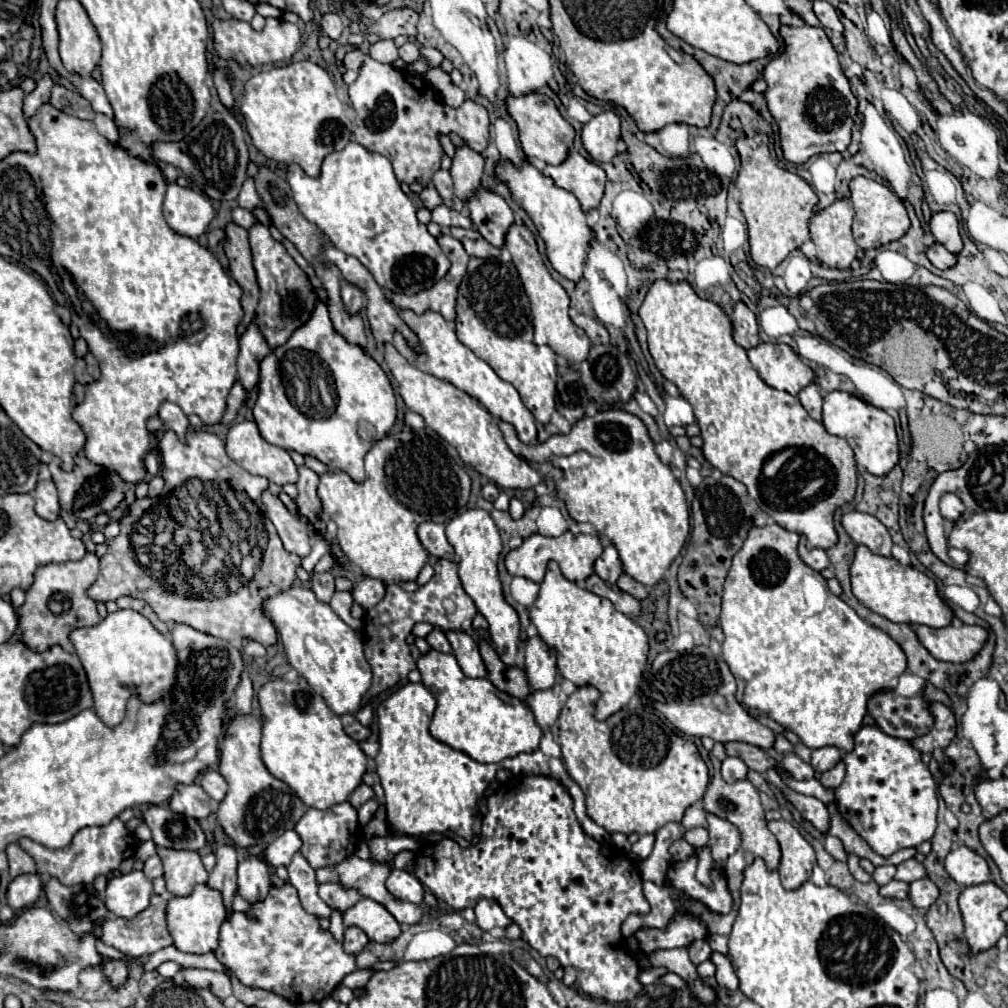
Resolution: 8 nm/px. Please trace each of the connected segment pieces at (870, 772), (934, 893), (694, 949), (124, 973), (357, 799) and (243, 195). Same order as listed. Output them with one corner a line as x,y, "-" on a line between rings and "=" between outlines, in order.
862,726
854,734
854,750
846,754
846,778
842,786
836,790
838,800
838,812
840,816
870,844
874,852
888,858
894,852
902,848
918,846
934,836
936,830
936,810
938,810
938,798
936,798
936,782
928,770
928,766
922,762
920,752
908,744
908,740
892,738
884,734
878,726
=
920,878
920,880
914,880
910,884
908,896
910,896
910,902
918,910
928,910
930,904
938,898
938,888
930,878
=
696,940
696,942
690,946
690,960
692,960
696,966
702,964
702,962
706,962
706,960
710,958
710,954
712,954
712,950
710,950
710,946
708,946
706,940
=
108,960
108,962
104,964
104,972
108,974
110,982
118,988
118,986
122,986
122,984
126,982
126,978
128,978
128,962
126,962
126,960
=
360,784
352,794
350,794
350,804
354,806
354,808
360,808
364,802
368,802
370,798
374,796
374,790
368,786
368,784
=
246,178
242,192
238,196
238,204
240,204
240,208
246,208
246,210
254,210
254,208
264,206
264,202
262,202
256,186
254,186
254,178

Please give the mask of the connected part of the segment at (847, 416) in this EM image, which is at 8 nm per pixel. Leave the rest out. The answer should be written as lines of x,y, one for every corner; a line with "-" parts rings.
828,392
824,396
822,406
822,424
828,430
828,434
844,438
850,444
850,448
854,450
856,464
862,466
866,472
874,476
886,476
896,466
898,462
896,428
892,416
886,414
884,410
866,404
864,400
858,400
848,392

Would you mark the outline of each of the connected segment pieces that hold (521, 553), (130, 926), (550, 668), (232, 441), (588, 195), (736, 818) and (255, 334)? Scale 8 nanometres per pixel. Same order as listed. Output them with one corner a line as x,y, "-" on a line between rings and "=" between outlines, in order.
564,532
558,538
548,538
548,536
542,536
542,534
532,534
530,538
526,538
522,542
520,548
508,552
508,556
504,558
504,564
506,564
508,574
522,576
522,578
528,578
528,580
540,584
542,578
544,578
546,564
550,560
556,560
560,564
560,570
562,570
566,580
570,580
570,582
584,582
594,572
594,560
600,554
602,554
602,544
600,544
600,540
596,536
590,536
590,534
=
156,878
154,880
154,892
152,892
152,900
150,906
146,910
142,910
140,914
136,914
134,918
114,918
114,920
104,920
102,922
102,936
100,940
108,946
114,946
116,950
120,950
126,956
134,956
134,958
142,958
142,956
150,956
160,948
166,948
172,944
172,936
168,934
166,928
166,904
170,900
170,892
166,892
164,880
=
540,636
528,638
524,648
524,670
532,690
548,690
556,682
556,654
=
236,422
228,436
226,436
226,452
228,456
240,464
244,470
248,470
250,474
254,476
264,476
268,478
270,482
276,482
278,486
284,486
284,484
290,484
290,482
296,482
298,480
298,470
290,458
290,454
280,448
280,446
274,446
270,442
266,442
262,436
260,436
260,430
256,426
256,422
=
570,150
568,158
562,164
548,164
544,168
544,176
552,178
558,188
572,192
578,198
584,212
596,208
602,200
606,174
598,164
586,160
576,150
=
710,755
710,760
715,769
714,778
706,788
704,794
704,810
710,814
716,814
720,818
730,820
742,834
742,848
748,850
744,852
744,858
748,864
754,862
754,858
762,858
768,866
768,870
778,870
780,864
780,846
776,836
768,830
766,826
766,818
764,818
764,808
760,804
760,796
758,790
748,782
748,780
738,780
734,784
724,782
721,776
721,761
=
250,324
250,328
240,338
240,356
238,356
238,380
246,394
258,384
260,380
260,362
264,356
268,356
272,350
262,340
262,334
258,332
256,324

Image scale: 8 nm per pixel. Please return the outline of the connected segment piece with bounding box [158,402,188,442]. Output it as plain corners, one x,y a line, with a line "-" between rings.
164,402
162,406
160,406
160,420
170,428
170,430
174,430
176,432
176,436
180,438
180,442
186,442
184,440
184,436
186,436
186,430
188,430
188,418
186,418
186,414
176,406
176,404
172,404
172,402

